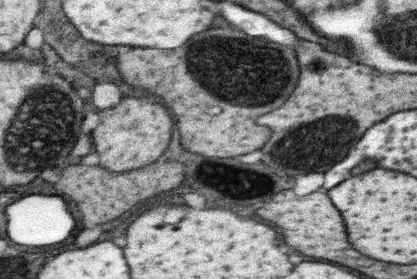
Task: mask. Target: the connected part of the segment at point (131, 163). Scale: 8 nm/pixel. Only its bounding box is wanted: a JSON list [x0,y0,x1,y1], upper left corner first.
[93,97,173,173]

